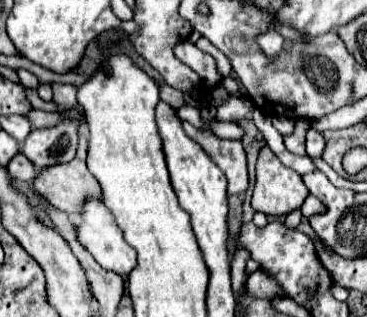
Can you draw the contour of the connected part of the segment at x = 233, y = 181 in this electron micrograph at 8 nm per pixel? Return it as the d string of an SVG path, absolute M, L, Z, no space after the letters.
M182 120L184 132L194 138L206 154L218 164L228 180L228 194L240 194L248 188L248 170L246 170L246 152L238 140L222 140L212 132L196 130L190 122Z

